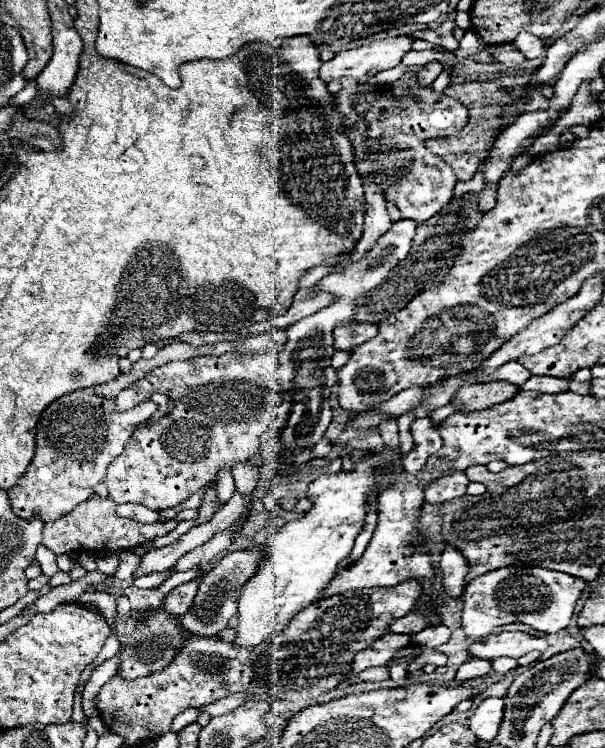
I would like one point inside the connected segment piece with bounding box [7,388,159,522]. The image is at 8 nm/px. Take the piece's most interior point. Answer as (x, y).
(80, 434)

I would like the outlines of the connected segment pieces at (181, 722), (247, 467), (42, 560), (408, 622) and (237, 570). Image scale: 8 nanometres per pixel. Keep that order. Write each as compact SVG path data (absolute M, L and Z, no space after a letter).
M187 708L187 710L183 710L183 712L177 716L177 720L173 720L173 732L181 732L185 726L197 722L197 718L199 718L201 712L203 712L201 708Z
M247 460L237 464L237 468L233 468L233 478L235 478L235 486L239 492L243 494L251 494L259 482L259 468L251 466Z
M39 546L37 548L37 556L35 556L43 568L43 574L47 578L53 578L57 572L59 572L59 566L57 566L57 556L53 552L49 552L45 546Z
M411 614L411 616L407 616L407 618L395 620L395 622L389 626L389 630L391 630L391 632L413 634L413 632L419 632L419 630L423 630L423 628L427 628L427 626L429 626L427 620L423 620L423 618L417 616L417 614Z
M261 550L229 552L221 560L217 560L217 564L201 580L197 596L193 600L193 608L189 608L189 612L181 618L181 626L189 634L205 636L205 638L217 636L223 628L227 628L229 618L237 614L237 600L239 600L241 588L253 576L259 562L261 562Z

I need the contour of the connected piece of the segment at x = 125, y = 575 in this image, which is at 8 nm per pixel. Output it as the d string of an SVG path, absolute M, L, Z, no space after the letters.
M132 550L123 552L120 555L120 563L114 577L120 580L132 578L139 562L140 558Z

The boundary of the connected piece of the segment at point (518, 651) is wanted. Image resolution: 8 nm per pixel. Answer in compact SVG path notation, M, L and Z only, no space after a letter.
M499 632L485 636L469 646L471 656L475 658L485 658L493 660L499 656L511 656L511 658L521 658L523 654L531 650L547 650L547 640L531 636L527 632Z

